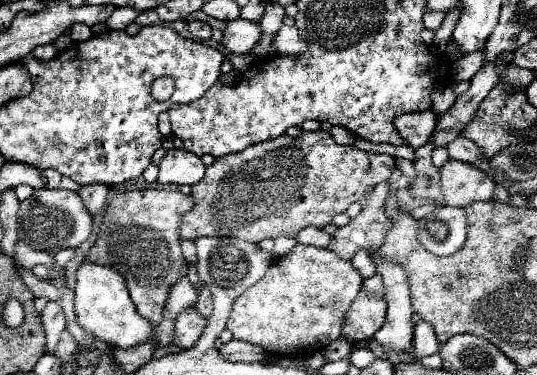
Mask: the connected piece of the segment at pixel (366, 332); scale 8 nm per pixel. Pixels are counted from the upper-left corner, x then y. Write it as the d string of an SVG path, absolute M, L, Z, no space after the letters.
M375 274L363 280L361 292L353 300L347 310L341 338L349 342L359 342L371 338L385 320L385 298L383 298L383 282L381 276Z

